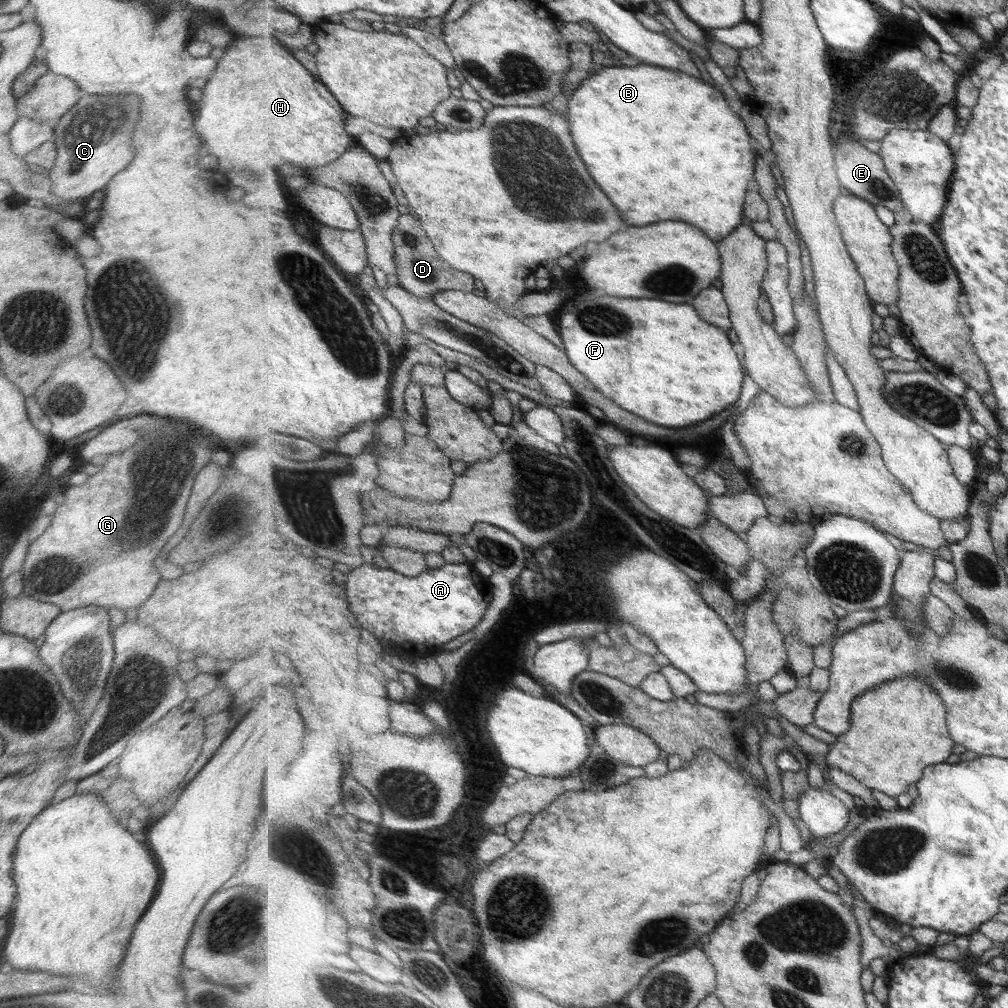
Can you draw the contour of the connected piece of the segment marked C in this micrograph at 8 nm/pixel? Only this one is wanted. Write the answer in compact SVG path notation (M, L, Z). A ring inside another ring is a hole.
M85 94L58 118L52 128L56 158L46 177L51 184L51 195L69 201L87 200L127 166L133 158L129 138L131 126L137 120L138 104L138 98L128 94Z

